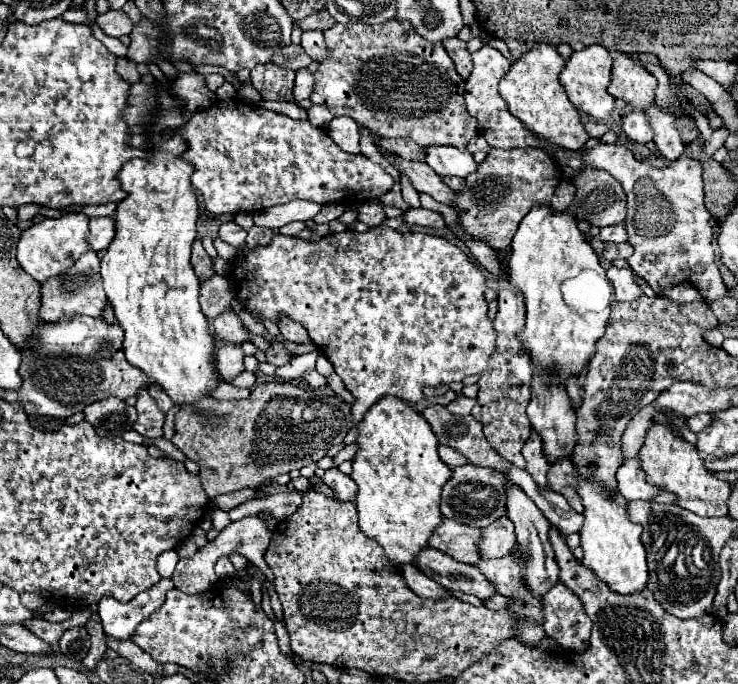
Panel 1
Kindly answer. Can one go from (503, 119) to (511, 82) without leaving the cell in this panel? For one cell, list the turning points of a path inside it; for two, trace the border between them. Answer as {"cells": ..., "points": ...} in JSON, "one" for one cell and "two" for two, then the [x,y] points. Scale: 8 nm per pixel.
{"cells":"two","points":[[512,63],[509,71],[499,82],[499,94],[507,102],[509,112],[516,116],[518,121],[521,121],[529,130],[532,130],[539,136]]}

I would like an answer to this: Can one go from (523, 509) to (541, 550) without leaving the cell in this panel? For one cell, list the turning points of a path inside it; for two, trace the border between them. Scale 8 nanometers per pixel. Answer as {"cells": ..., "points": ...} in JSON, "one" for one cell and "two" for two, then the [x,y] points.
{"cells":"one","points":[[531,528]]}

